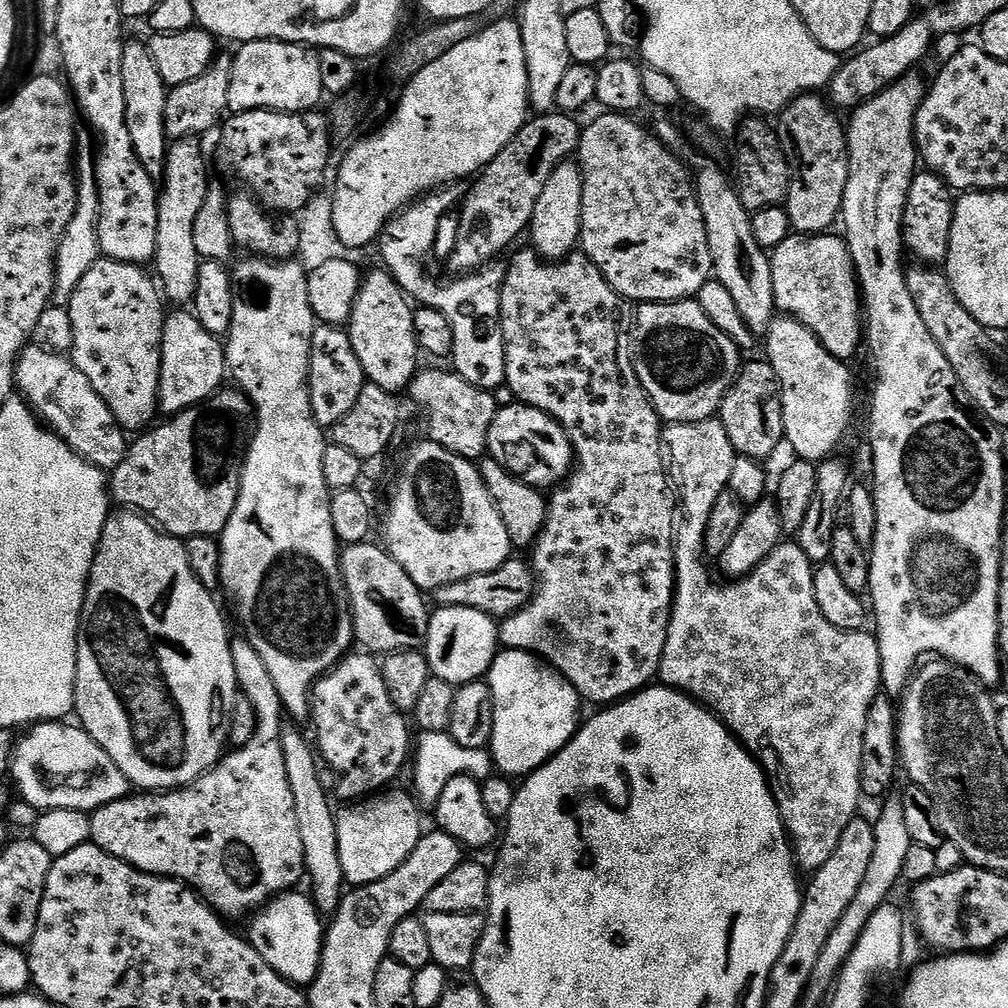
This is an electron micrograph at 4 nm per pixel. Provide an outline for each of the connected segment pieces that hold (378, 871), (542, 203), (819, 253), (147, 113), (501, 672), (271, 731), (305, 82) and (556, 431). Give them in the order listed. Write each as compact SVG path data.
M392 791L373 794L359 802L349 803L336 812L338 858L342 858L342 874L349 885L378 882L394 874L394 870L398 870L398 866L410 858L414 846L418 846L422 835L421 809L407 791Z
M579 163L558 164L554 174L550 174L550 178L546 178L546 186L542 186L542 194L538 194L538 202L534 206L530 225L531 247L540 257L549 262L562 260L577 251L581 226L582 174Z
M789 234L777 248L771 249L772 273L774 274L774 298L777 309L785 316L793 316L806 326L834 354L845 362L862 346L862 297L852 264L848 243L843 235L836 234Z
M130 39L125 43L122 50L122 90L126 94L126 130L130 132L134 154L138 154L138 162L142 162L153 178L163 177L170 147L164 126L166 98L170 89L164 83L162 74L158 74L158 66L154 66L154 58L148 53L147 43L139 44Z
M513 648L497 651L488 668L486 683L492 695L494 716L490 755L499 775L509 778L531 776L572 741L582 723L582 701L574 686L570 686L570 682L566 682L555 668L547 667L543 660L533 656L531 652L519 652Z
M232 640L232 657L237 689L250 698L256 711L256 733L247 746L221 756L211 772L199 776L185 788L136 794L140 796L129 794L118 802L103 804L90 816L91 843L138 870L181 880L224 918L259 909L273 896L295 889L299 885L296 883L306 876L298 818L294 818L294 796L286 782L282 759L280 734L284 724L280 719L286 716L284 703L278 694L278 686L274 686L274 678L270 678L270 670L266 670L266 662L262 662L248 640Z
M249 40L241 43L232 56L230 74L230 98L228 112L249 112L266 109L268 112L294 112L308 114L317 107L326 93L322 86L322 73L318 71L318 58L311 47L302 44L288 44L284 40Z
M519 402L497 408L488 430L487 455L492 458L501 456L510 474L541 490L555 489L574 468L572 444L562 425L542 410Z

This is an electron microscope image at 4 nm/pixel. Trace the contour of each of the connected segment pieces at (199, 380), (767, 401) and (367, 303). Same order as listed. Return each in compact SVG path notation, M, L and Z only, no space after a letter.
M182 308L171 311L165 317L160 355L158 408L166 416L184 412L208 400L221 389L222 380L228 372L227 351L221 339L204 331L195 315Z
M767 359L752 360L749 364L747 361L741 367L736 381L722 398L718 419L736 453L752 460L767 461L767 456L774 455L776 447L785 443L780 383L776 380L774 370L768 365Z
M386 270L379 271L369 276L367 273L361 279L346 331L354 354L358 354L358 362L362 362L365 381L382 386L382 390L387 392L400 394L412 385L421 367L422 353L416 340L414 308L409 297L396 285L396 279L391 274Z

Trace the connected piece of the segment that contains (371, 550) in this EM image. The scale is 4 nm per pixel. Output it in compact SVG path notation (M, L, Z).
M365 542L363 544L349 544L340 554L340 574L344 582L344 591L352 610L352 631L354 640L363 651L369 654L387 654L390 652L410 652L424 647L424 640L428 636L428 618L430 607L424 599L425 593L394 562L394 558L388 553L387 547L379 543Z

